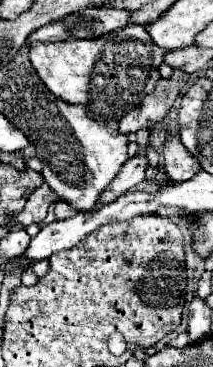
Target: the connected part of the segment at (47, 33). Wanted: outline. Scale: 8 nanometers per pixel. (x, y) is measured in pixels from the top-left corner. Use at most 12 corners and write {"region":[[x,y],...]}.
{"region":[[62,21],[34,31],[28,41],[66,41],[70,29]]}

